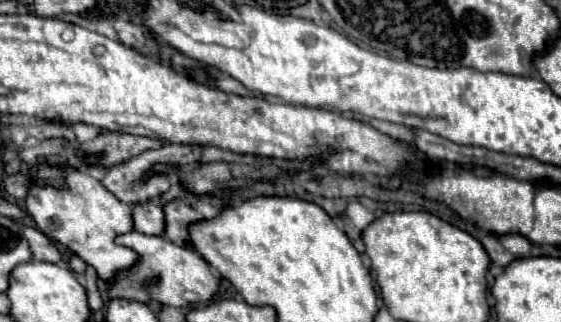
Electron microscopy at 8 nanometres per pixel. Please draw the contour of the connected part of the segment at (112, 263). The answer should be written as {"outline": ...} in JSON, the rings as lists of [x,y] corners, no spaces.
{"outline":[[[69,164],[61,166],[65,168],[65,186],[37,186],[33,182],[25,198],[25,208],[45,236],[73,250],[81,260],[97,270],[99,278],[109,282],[115,272],[129,268],[137,260],[137,254],[133,250],[113,242],[117,234],[133,230],[131,206],[123,204],[115,194],[105,190],[97,178],[89,176],[87,172],[81,172]]]}

